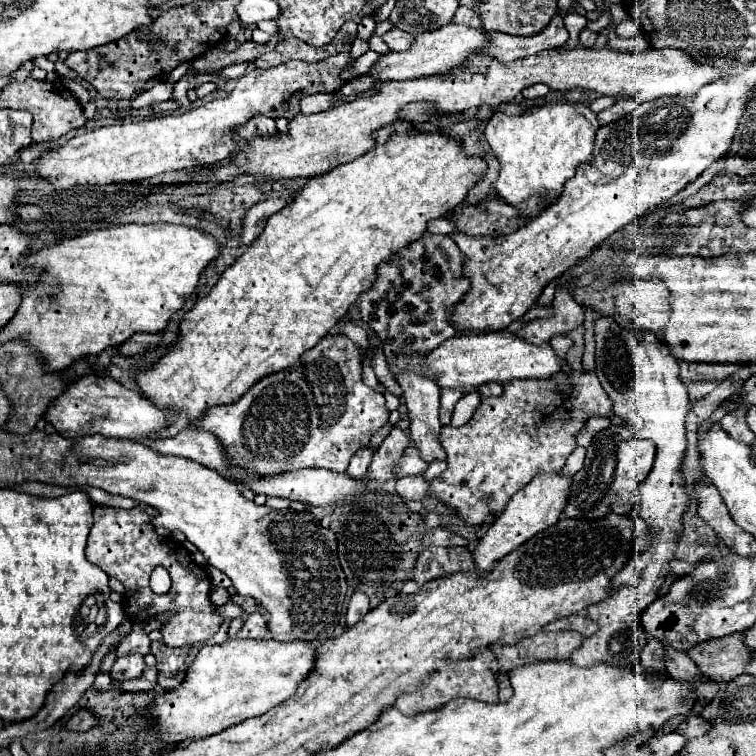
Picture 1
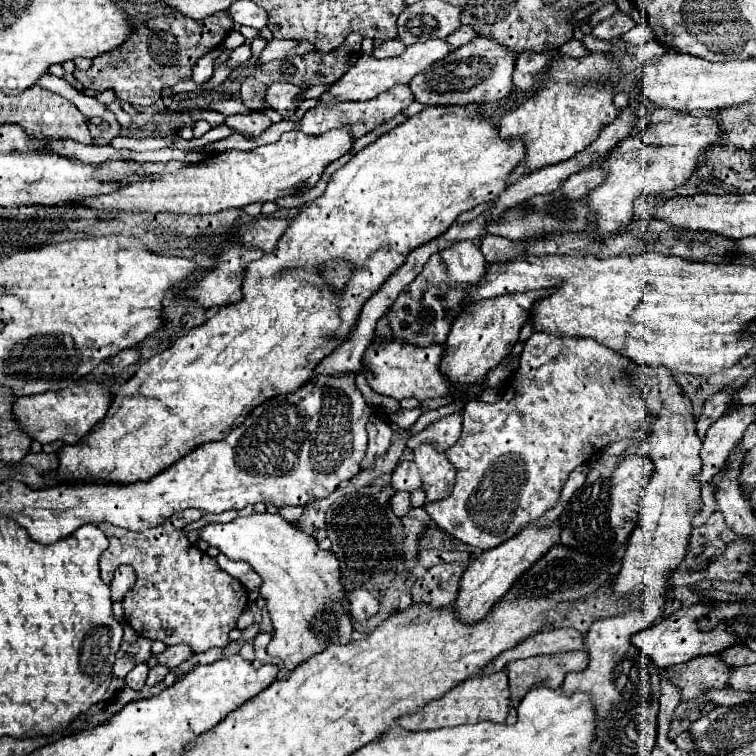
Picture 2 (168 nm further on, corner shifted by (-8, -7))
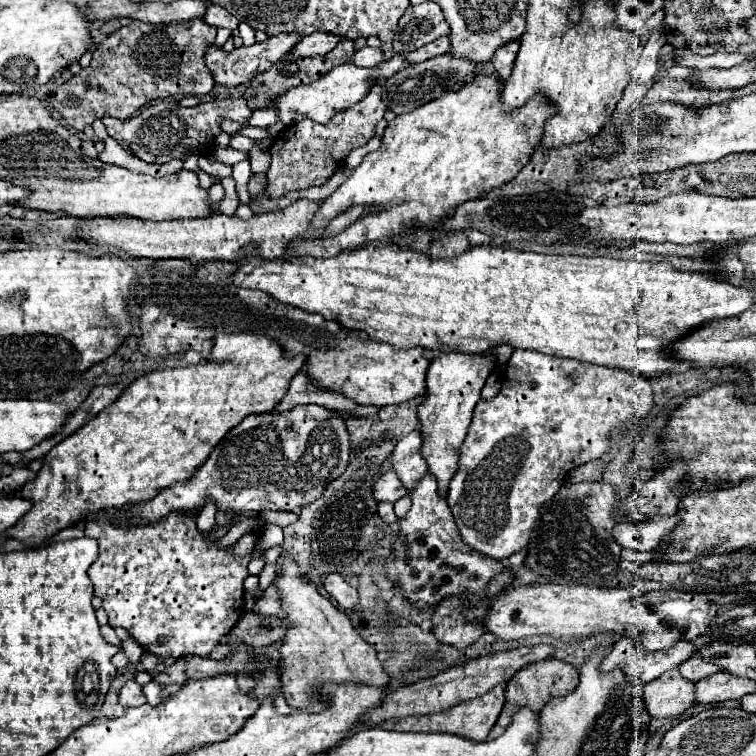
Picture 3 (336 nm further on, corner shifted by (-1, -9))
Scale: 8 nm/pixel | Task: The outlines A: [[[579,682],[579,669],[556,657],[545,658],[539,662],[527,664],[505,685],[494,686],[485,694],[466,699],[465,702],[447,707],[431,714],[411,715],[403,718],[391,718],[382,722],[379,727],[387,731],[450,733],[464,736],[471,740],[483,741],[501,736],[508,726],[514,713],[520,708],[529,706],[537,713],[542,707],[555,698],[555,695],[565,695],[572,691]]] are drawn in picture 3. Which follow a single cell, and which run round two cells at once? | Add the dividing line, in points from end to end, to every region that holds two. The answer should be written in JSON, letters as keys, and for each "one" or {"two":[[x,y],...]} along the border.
{"A":{"two":[[505,685],[504,703],[489,731],[488,737]]}}

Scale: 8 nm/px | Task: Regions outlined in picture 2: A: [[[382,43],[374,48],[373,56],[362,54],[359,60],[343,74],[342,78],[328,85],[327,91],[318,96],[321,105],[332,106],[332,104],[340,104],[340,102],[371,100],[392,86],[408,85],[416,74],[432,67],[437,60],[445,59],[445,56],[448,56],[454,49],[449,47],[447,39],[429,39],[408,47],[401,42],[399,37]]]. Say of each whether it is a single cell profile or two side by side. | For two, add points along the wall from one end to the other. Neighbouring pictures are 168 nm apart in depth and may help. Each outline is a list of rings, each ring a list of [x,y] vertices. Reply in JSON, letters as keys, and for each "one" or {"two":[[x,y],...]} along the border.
{"A":{"two":[[406,47],[399,55],[393,57],[378,58],[372,56]]}}

